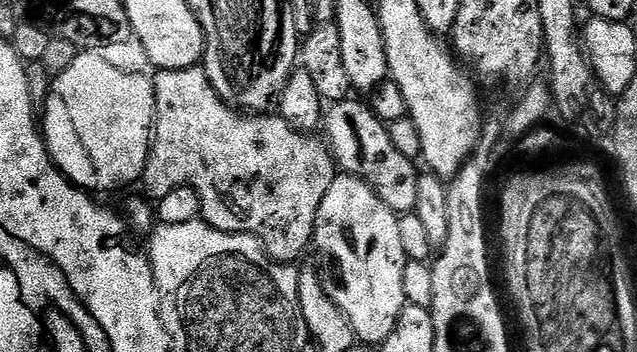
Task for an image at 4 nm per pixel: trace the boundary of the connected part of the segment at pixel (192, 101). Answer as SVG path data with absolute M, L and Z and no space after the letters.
M202 64L190 65L188 69L161 69L154 74L153 80L155 83L155 128L151 139L151 153L147 157L147 166L141 178L141 186L143 185L144 189L142 189L142 192L148 198L158 199L169 195L169 191L173 191L177 187L187 185L193 191L197 191L197 195L201 199L199 212L202 220L206 221L208 225L212 225L213 228L226 233L248 233L253 235L263 244L263 250L273 260L284 263L298 262L298 257L306 249L308 252L309 246L312 244L315 235L315 220L317 219L317 211L321 207L321 199L325 199L325 191L329 191L329 187L334 183L337 176L337 166L330 149L320 138L318 141L318 136L295 130L283 117L276 115L274 112L255 111L250 113L232 109L231 106L225 104L219 98L217 91L213 91Z

